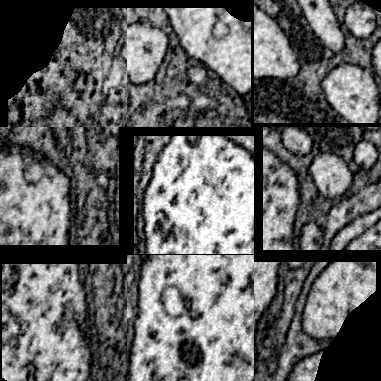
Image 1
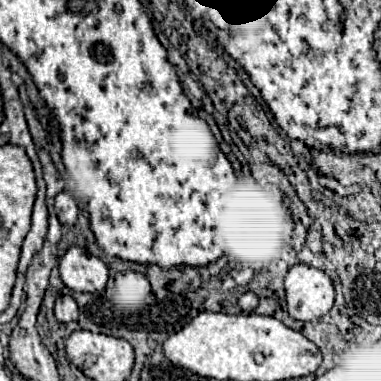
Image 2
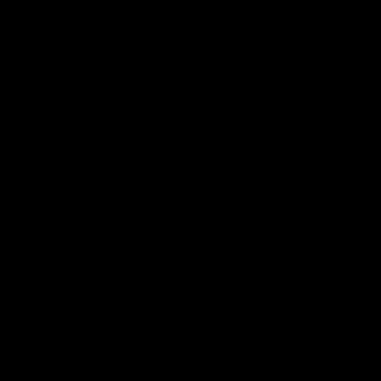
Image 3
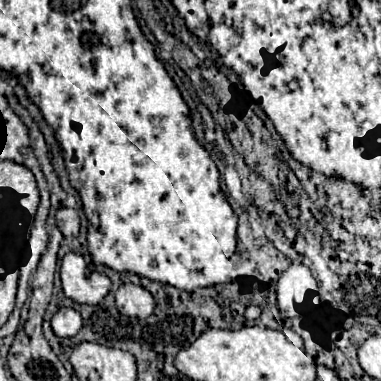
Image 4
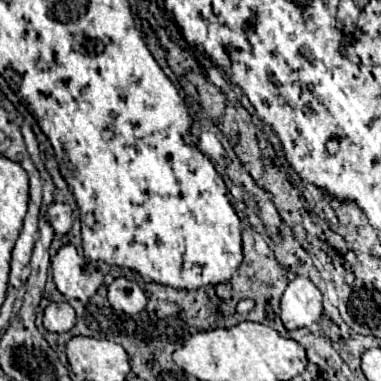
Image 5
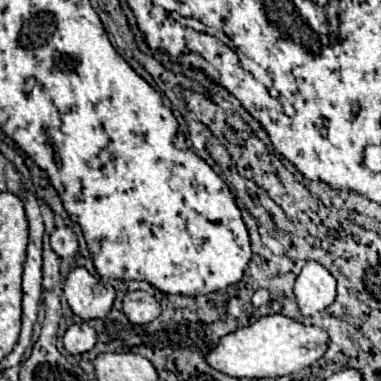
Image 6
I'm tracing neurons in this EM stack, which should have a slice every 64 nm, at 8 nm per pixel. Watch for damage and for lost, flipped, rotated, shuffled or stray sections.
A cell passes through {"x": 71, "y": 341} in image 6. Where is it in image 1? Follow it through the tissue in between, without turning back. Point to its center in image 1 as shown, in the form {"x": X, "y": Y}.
{"x": 365, "y": 154}

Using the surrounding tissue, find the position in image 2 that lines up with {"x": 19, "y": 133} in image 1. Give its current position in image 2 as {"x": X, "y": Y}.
{"x": 354, "y": 144}

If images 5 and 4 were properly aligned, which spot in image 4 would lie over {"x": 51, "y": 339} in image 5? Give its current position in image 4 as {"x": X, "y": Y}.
{"x": 57, "y": 347}

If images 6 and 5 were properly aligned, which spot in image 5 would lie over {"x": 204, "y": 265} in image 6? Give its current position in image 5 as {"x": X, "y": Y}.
{"x": 192, "y": 266}

